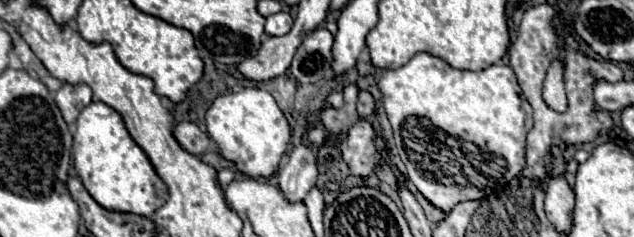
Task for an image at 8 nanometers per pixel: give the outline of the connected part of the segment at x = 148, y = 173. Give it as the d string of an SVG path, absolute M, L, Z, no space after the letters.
M90 103L78 115L72 159L86 191L108 211L152 217L154 211L168 201L166 185L156 175L150 159L126 131L120 113L106 103Z

